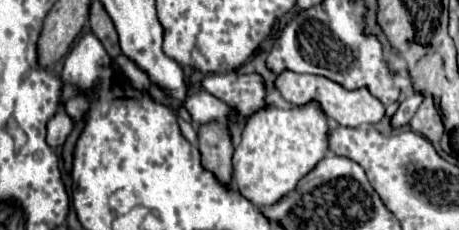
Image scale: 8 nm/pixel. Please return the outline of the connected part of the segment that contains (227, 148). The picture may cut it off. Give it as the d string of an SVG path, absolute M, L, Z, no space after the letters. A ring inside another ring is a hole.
M221 122L203 124L199 128L199 152L203 168L209 170L221 184L229 186L233 178L233 168L231 168L233 144L229 128Z

